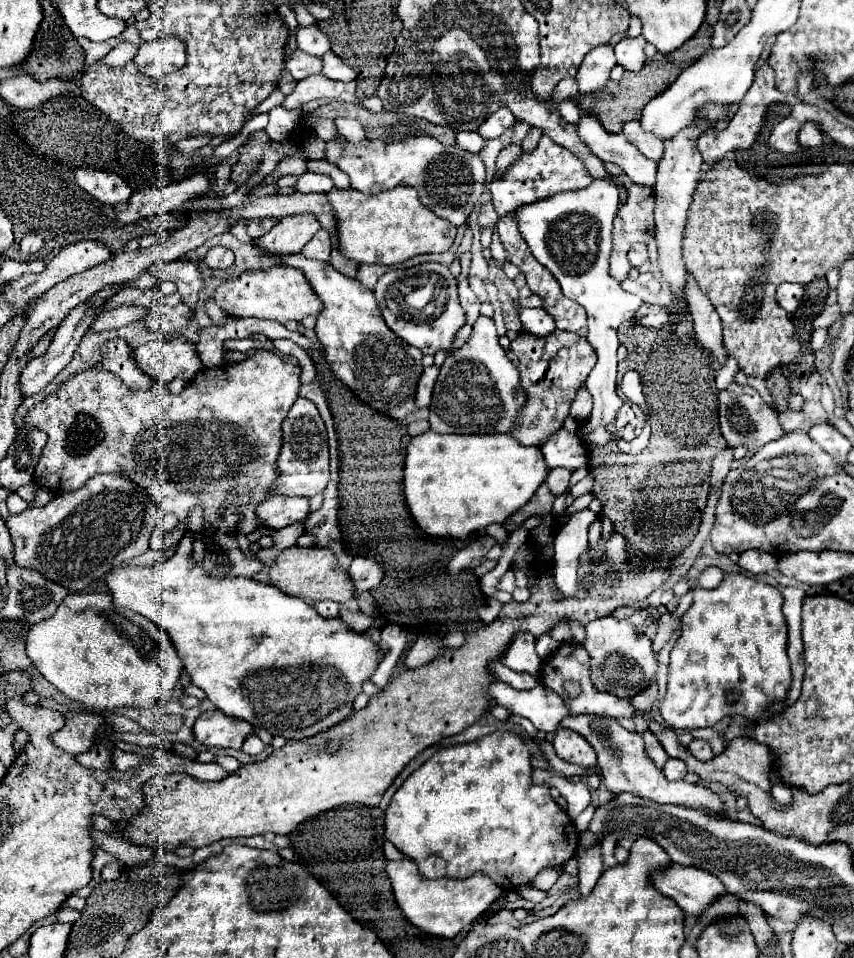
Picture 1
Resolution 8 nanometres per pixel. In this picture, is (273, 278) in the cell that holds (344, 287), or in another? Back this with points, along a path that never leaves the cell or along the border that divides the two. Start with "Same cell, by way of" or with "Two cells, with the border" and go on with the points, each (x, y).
Two cells, with the border (284, 263), (304, 272), (307, 280), (311, 283), (314, 293), (317, 293), (317, 296), (321, 299), (324, 308), (316, 317)

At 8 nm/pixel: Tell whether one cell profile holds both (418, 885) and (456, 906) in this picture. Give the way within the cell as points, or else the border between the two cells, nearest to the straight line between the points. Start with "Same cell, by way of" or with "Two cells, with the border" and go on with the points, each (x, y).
Same cell, by way of (433, 907)

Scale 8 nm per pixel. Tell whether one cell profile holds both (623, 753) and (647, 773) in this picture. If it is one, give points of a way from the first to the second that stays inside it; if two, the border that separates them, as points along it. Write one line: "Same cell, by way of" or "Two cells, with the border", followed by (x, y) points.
Same cell, by way of (634, 767)

